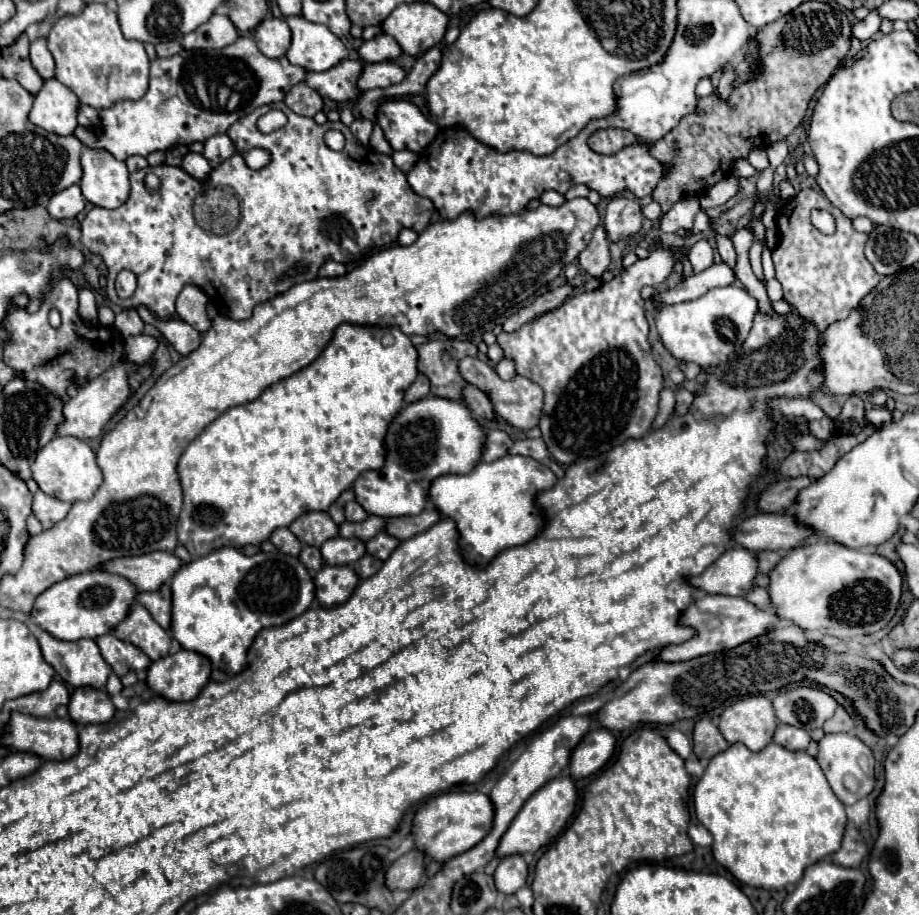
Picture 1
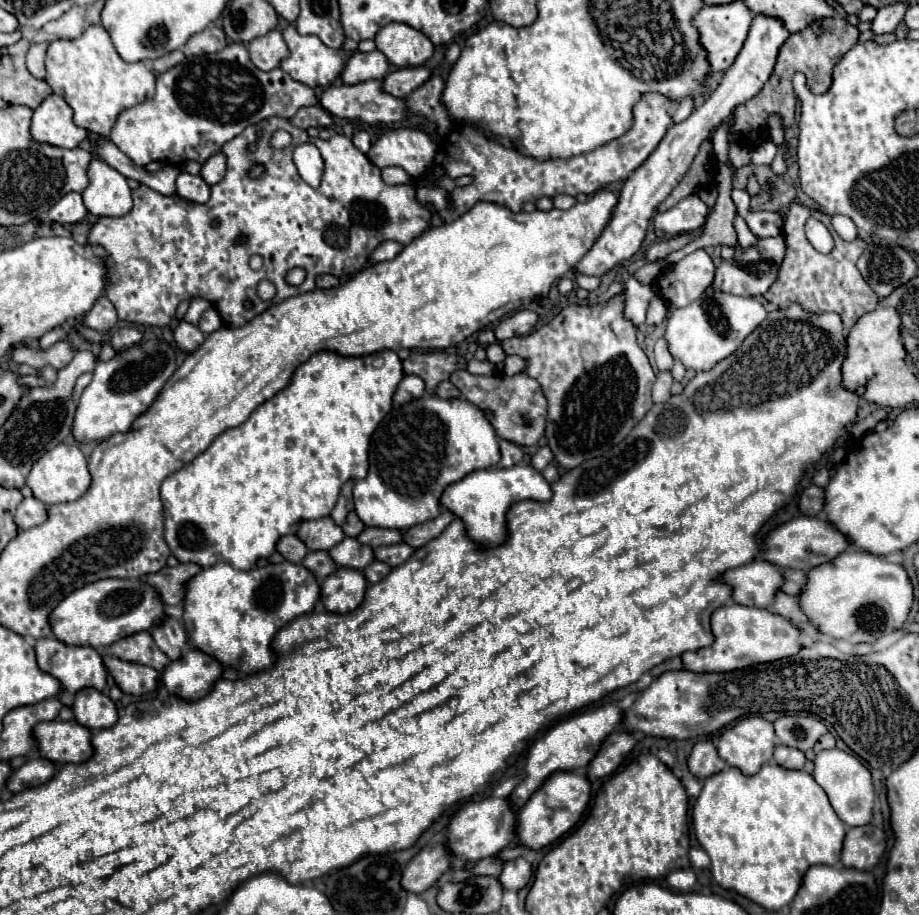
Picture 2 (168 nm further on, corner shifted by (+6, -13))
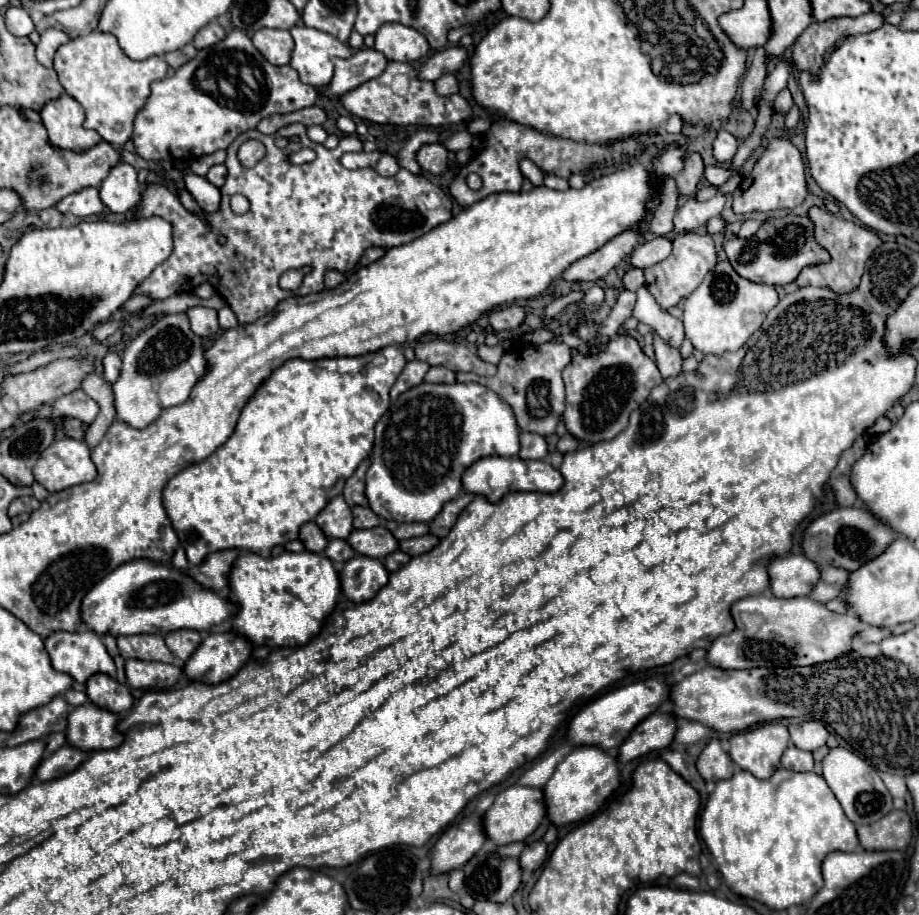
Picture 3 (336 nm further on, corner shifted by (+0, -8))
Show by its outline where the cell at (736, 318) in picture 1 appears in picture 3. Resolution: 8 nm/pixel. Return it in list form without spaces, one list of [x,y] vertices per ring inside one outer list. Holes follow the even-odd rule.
[[[719,262],[715,270],[703,278],[701,286],[685,300],[683,304],[683,326],[685,338],[691,340],[693,348],[703,354],[725,354],[739,350],[753,332],[757,332],[767,318],[769,310],[779,302],[773,286],[753,284],[745,278],[739,278],[731,264]],[[713,278],[715,278],[715,296],[713,296]]]

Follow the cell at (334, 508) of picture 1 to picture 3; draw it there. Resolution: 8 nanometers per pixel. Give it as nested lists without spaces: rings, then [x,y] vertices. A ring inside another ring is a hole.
[[[363,462],[363,464],[355,470],[355,474],[345,482],[343,498],[345,498],[345,502],[347,502],[351,508],[357,506],[357,504],[359,504],[359,506],[367,506],[367,498],[365,498],[365,492],[363,492],[367,466],[369,466],[369,462]]]

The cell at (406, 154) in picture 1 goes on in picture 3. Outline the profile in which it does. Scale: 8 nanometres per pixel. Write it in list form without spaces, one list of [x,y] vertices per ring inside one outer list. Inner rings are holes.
[[[383,154],[381,156],[381,160],[377,162],[377,166],[375,166],[375,170],[381,174],[381,176],[395,176],[397,172],[399,172],[399,160],[397,160],[397,156],[393,156],[393,154]]]

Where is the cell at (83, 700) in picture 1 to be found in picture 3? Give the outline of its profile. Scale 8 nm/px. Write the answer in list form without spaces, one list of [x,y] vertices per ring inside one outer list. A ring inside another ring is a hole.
[[[93,674],[85,686],[87,686],[85,694],[89,696],[89,700],[103,710],[123,716],[133,706],[131,692],[117,680],[109,678],[107,674]]]

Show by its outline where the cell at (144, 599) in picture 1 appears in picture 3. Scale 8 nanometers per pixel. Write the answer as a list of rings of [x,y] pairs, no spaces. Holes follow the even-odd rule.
[[[175,630],[175,632],[169,632],[169,634],[165,636],[167,648],[169,648],[181,662],[185,662],[185,660],[195,652],[195,648],[199,646],[199,642],[201,642],[201,636],[199,636],[199,632],[195,632],[195,630]]]

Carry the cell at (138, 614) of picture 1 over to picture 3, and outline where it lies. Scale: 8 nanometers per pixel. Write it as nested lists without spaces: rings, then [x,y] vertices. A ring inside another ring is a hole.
[[[133,634],[133,636],[119,636],[117,646],[121,656],[139,658],[139,660],[157,660],[165,664],[175,664],[175,656],[167,650],[161,634]]]

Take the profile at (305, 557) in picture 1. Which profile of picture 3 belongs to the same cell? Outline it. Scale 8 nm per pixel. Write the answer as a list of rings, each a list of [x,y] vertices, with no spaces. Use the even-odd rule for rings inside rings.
[[[331,538],[325,548],[325,556],[335,564],[345,564],[347,560],[351,560],[355,556],[355,550],[351,550],[351,546],[345,540]]]

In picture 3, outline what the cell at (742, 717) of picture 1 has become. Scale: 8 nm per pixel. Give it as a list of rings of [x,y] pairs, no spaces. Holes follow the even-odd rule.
[[[773,720],[733,734],[729,744],[729,756],[739,768],[751,772],[755,778],[769,778],[781,766],[779,760],[789,744],[789,732],[781,722]]]

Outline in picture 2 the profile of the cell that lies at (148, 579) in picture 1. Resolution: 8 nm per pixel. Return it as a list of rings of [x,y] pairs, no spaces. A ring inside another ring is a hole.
[[[179,563],[177,567],[163,567],[155,575],[147,575],[147,583],[159,589],[161,599],[167,605],[177,605],[185,597],[185,585],[189,583],[191,577],[195,577],[201,571],[197,563]]]

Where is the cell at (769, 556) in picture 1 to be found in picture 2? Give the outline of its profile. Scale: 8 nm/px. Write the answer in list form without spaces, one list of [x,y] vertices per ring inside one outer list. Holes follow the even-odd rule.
[[[785,569],[785,585],[781,591],[785,591],[787,595],[799,597],[801,595],[801,587],[805,587],[805,571],[795,571],[795,569]]]

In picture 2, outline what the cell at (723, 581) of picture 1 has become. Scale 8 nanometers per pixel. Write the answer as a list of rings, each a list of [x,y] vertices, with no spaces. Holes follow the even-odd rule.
[[[761,557],[723,573],[721,579],[733,587],[733,601],[749,607],[769,607],[785,583],[783,571]]]

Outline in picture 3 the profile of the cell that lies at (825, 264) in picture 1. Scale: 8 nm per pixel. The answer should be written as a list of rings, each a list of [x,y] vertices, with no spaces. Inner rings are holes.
[[[811,206],[807,216],[815,224],[815,240],[817,240],[817,244],[831,254],[831,260],[803,268],[799,272],[795,284],[799,288],[803,288],[803,286],[829,288],[835,294],[849,294],[849,292],[857,290],[861,274],[863,274],[863,268],[865,268],[865,262],[869,260],[871,252],[881,244],[877,232],[867,230],[863,226],[857,226],[853,222],[847,222],[843,218],[835,218],[833,214],[829,214],[823,208],[817,208],[817,206]]]

